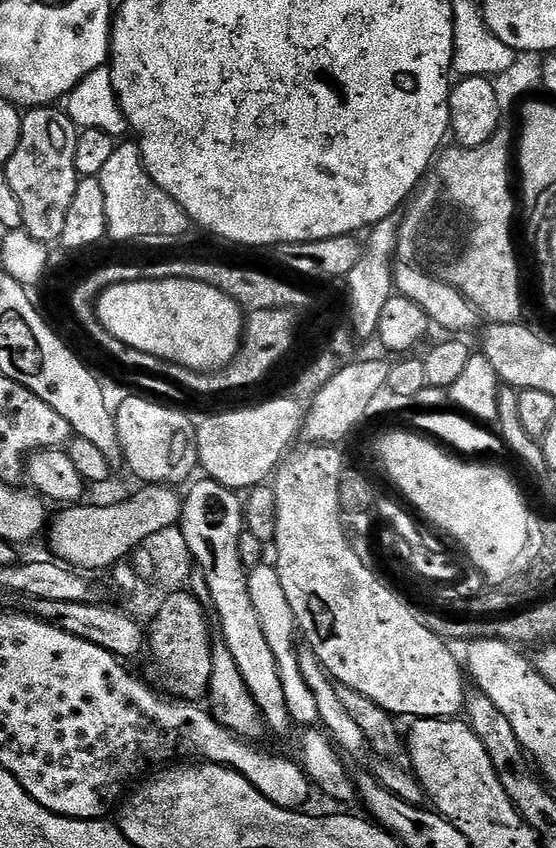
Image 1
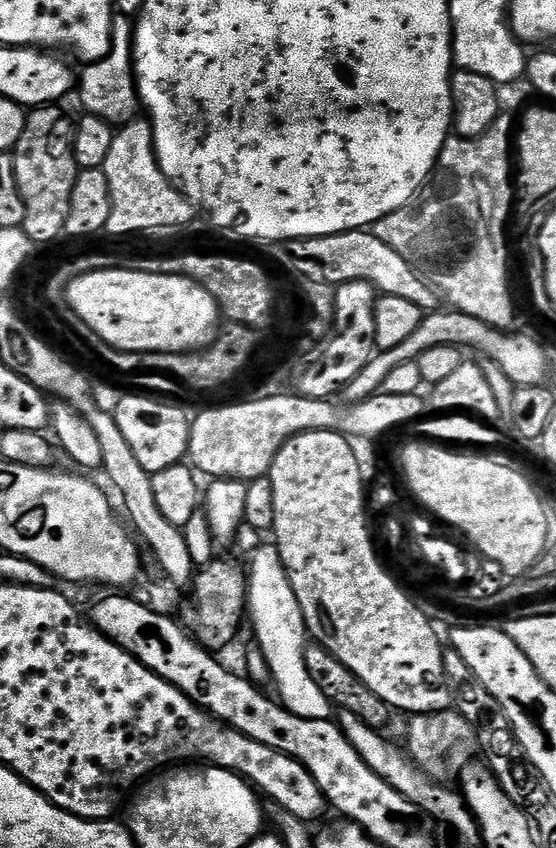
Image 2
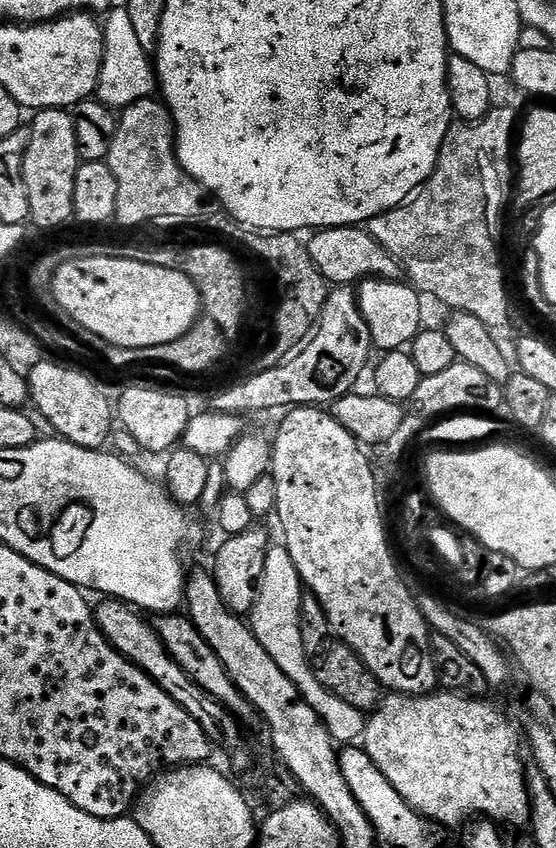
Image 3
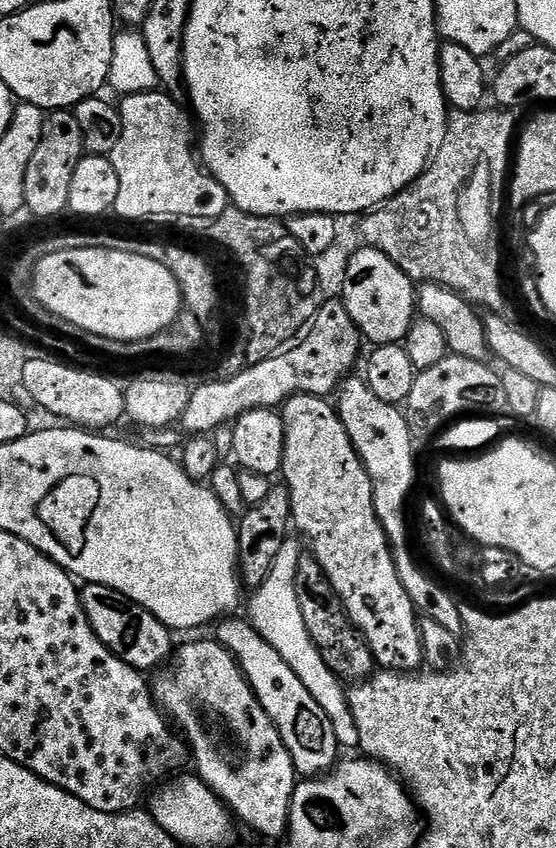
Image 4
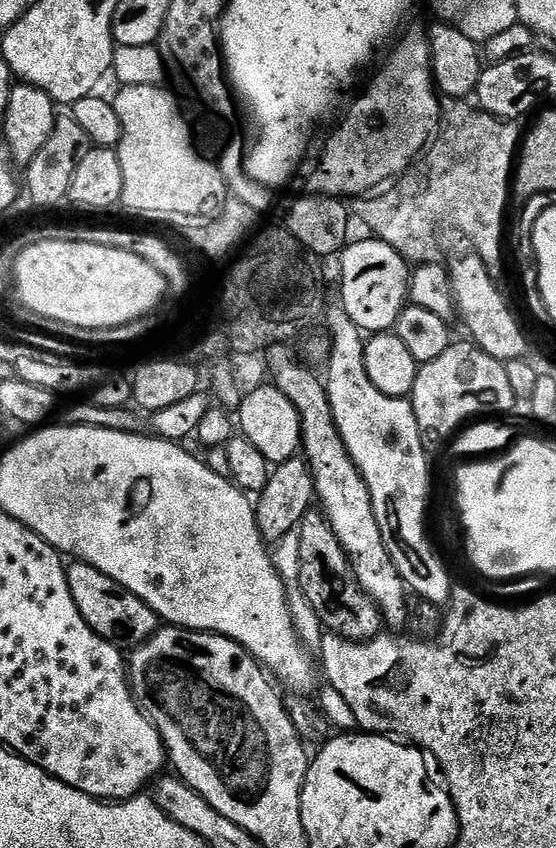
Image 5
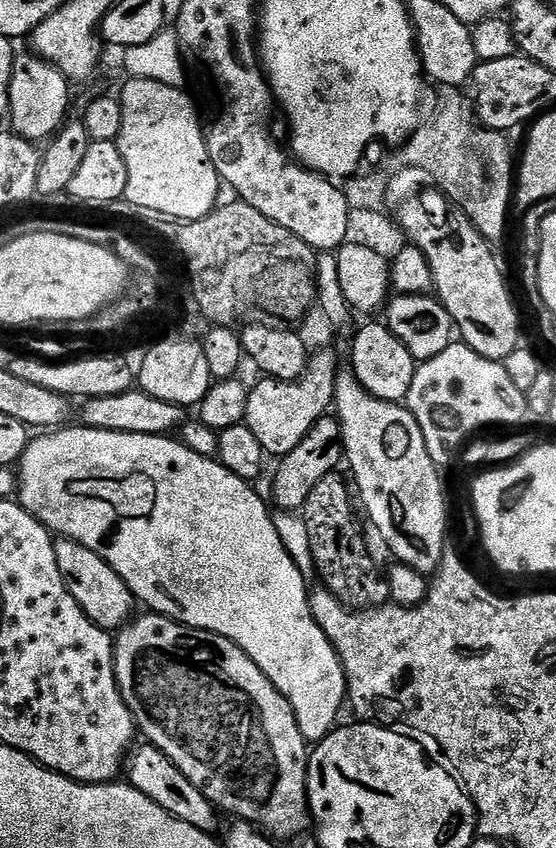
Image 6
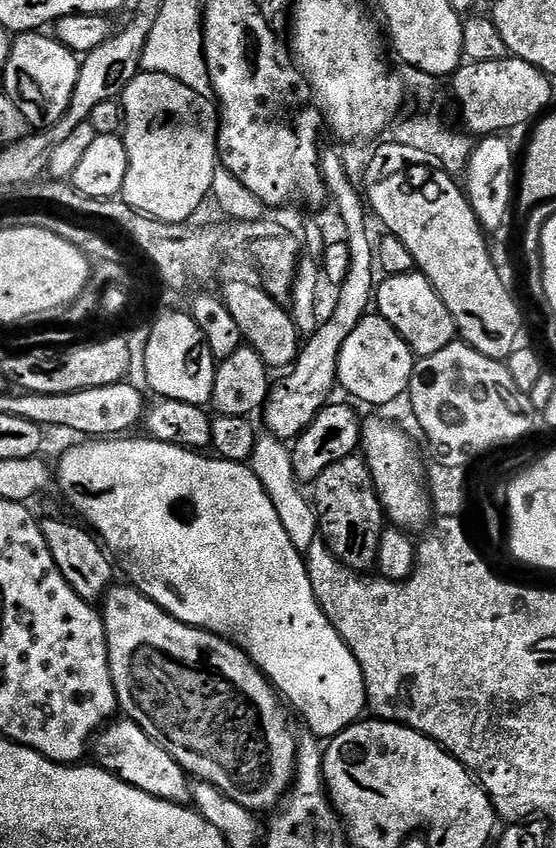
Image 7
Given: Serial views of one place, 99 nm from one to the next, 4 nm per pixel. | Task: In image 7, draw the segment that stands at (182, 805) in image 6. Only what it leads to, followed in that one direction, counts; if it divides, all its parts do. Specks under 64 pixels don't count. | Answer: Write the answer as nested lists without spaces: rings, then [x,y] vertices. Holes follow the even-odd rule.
[[[116,718],[104,725],[90,745],[90,756],[99,767],[104,768],[111,776],[116,776],[122,782],[150,794],[154,798],[162,798],[166,802],[187,805],[192,799],[190,777],[183,766],[174,759],[162,746],[155,744],[138,726],[127,718]]]

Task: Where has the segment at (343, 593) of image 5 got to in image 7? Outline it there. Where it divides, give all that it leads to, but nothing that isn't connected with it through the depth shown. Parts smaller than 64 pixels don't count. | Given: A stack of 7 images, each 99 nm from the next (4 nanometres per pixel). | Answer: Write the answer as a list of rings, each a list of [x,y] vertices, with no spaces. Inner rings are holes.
[[[353,454],[342,458],[342,462],[326,466],[326,470],[322,470],[315,480],[314,488],[319,539],[348,568],[361,574],[367,573],[375,565],[376,550],[380,545],[380,533],[385,527],[386,517],[372,487],[372,475],[363,455]]]

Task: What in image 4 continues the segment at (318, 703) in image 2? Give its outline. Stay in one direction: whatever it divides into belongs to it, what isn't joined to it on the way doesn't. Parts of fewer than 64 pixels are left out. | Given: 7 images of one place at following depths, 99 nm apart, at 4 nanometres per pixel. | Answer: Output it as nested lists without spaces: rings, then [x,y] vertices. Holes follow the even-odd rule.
[[[285,539],[282,550],[278,550],[278,558],[274,558],[274,566],[270,566],[270,574],[260,583],[256,596],[248,604],[247,619],[258,630],[258,634],[270,646],[278,650],[291,670],[298,674],[303,685],[310,690],[315,701],[326,710],[331,725],[334,726],[335,737],[341,749],[359,749],[358,726],[354,722],[354,714],[348,705],[348,694],[339,676],[326,666],[322,654],[314,646],[310,632],[306,630],[306,622],[302,622],[302,610],[298,607],[298,562],[302,555],[302,544],[299,539]]]

